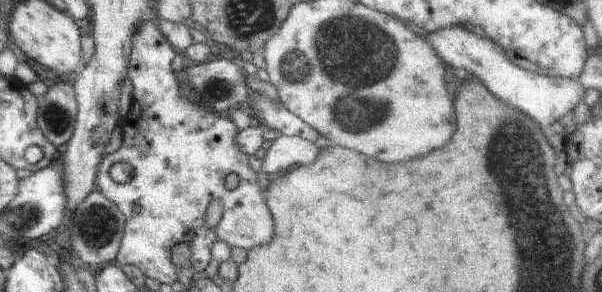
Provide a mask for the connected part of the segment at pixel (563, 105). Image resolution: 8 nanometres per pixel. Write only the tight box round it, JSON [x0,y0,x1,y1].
[424,25,586,126]

